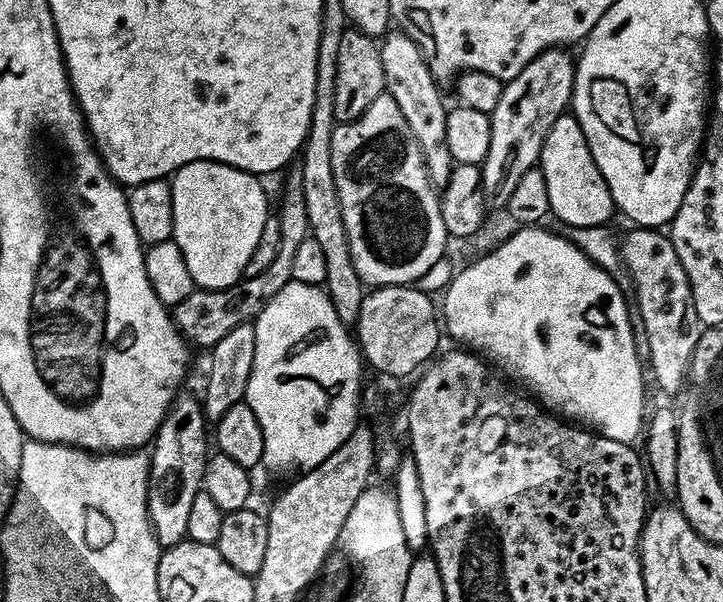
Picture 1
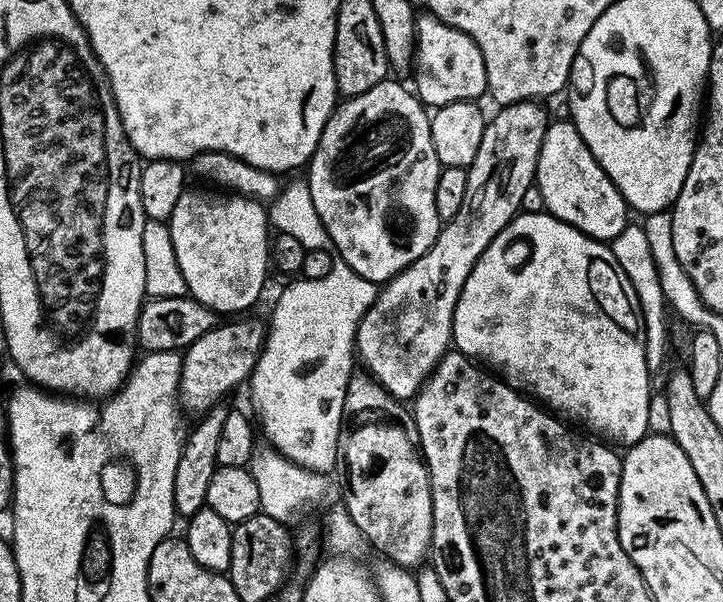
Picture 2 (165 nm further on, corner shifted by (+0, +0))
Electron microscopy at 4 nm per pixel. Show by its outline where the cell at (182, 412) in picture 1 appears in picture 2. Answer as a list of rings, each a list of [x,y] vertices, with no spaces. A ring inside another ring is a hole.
[[[232,318],[229,324],[224,322],[217,323],[198,342],[194,342],[189,348],[183,349],[182,359],[184,369],[180,375],[180,387],[182,389],[182,404],[189,413],[193,412],[193,417],[199,418],[221,403],[220,400],[227,392],[232,392],[240,383],[247,381],[252,375],[254,366],[264,349],[264,340],[268,336],[268,330],[265,321],[244,320],[248,318]]]

